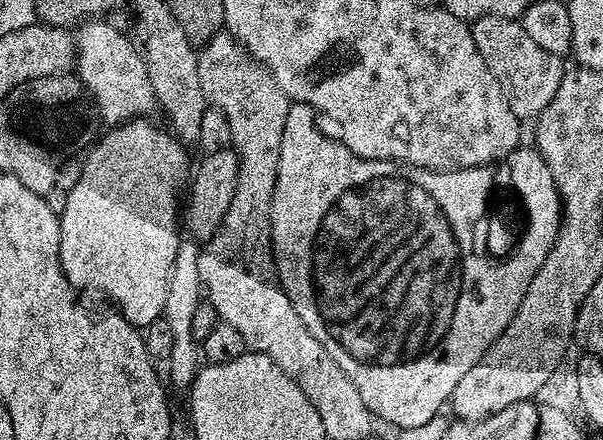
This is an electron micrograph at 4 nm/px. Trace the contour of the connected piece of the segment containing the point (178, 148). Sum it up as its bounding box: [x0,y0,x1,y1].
[59,118,189,330]

